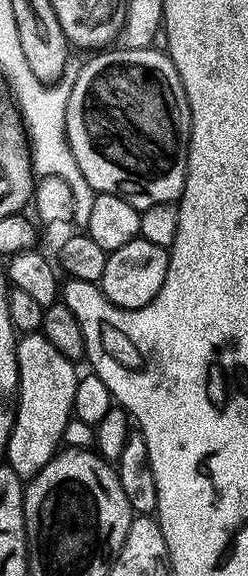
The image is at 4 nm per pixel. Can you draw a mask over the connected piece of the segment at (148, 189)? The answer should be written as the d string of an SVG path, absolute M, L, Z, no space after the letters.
M124 46L110 47L108 50L98 51L84 65L77 69L77 77L71 86L71 98L67 102L67 118L65 119L65 133L71 146L71 154L75 154L75 162L79 170L83 170L83 178L93 187L97 194L115 194L123 198L123 202L131 202L138 212L147 210L156 204L171 204L180 201L181 191L187 178L187 158L189 157L189 127L191 127L191 114L185 91L181 85L181 75L175 70L173 60L168 51L160 47L126 48Z

